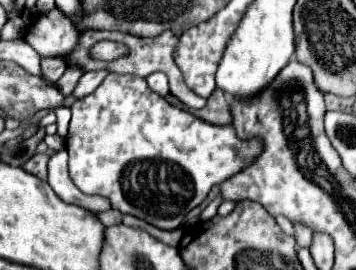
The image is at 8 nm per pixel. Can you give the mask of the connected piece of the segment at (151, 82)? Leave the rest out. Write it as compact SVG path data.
M154 72L154 74L150 74L148 78L146 78L146 82L148 82L148 86L156 92L156 94L160 94L160 96L166 96L170 90L168 90L168 78L162 74L162 72Z

